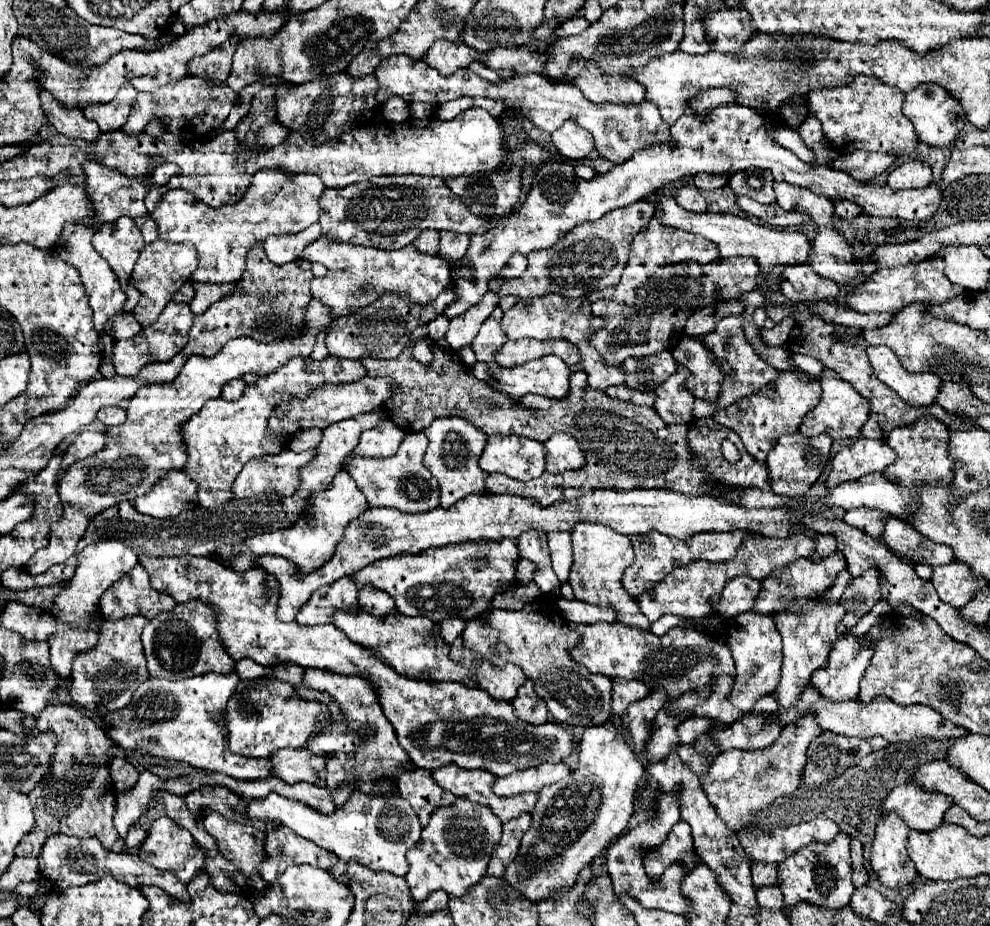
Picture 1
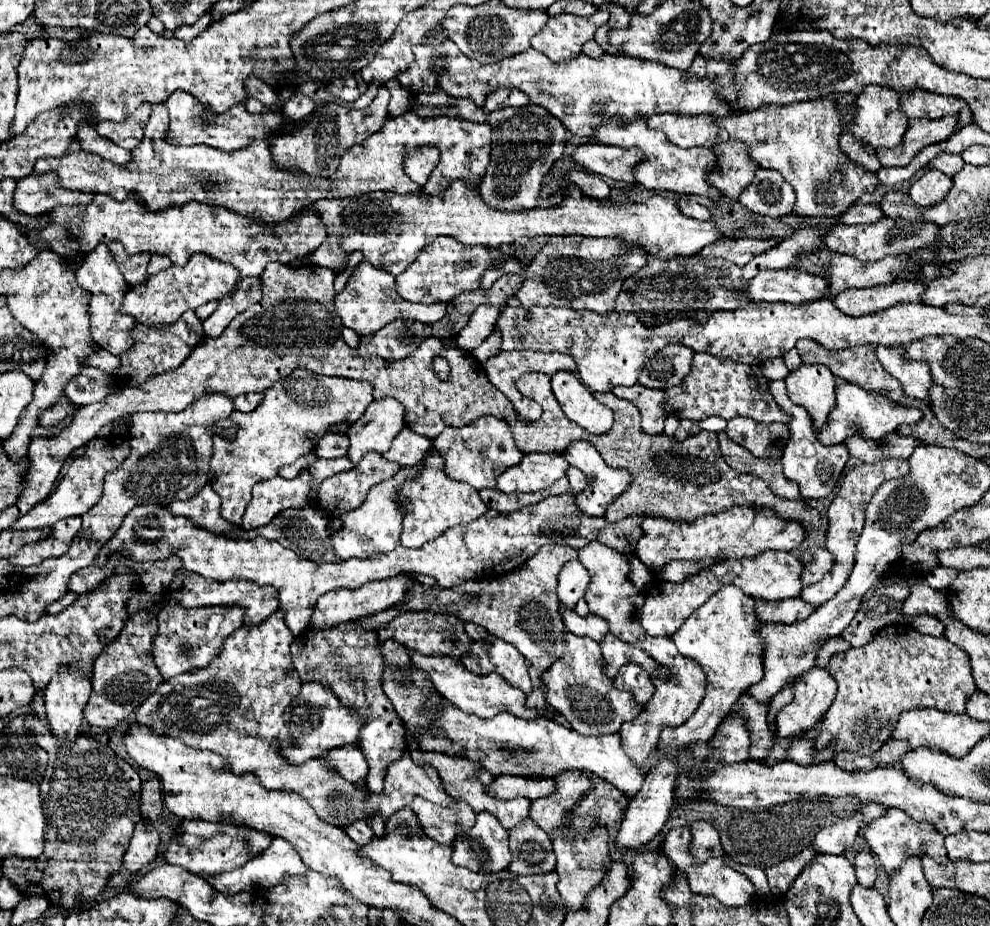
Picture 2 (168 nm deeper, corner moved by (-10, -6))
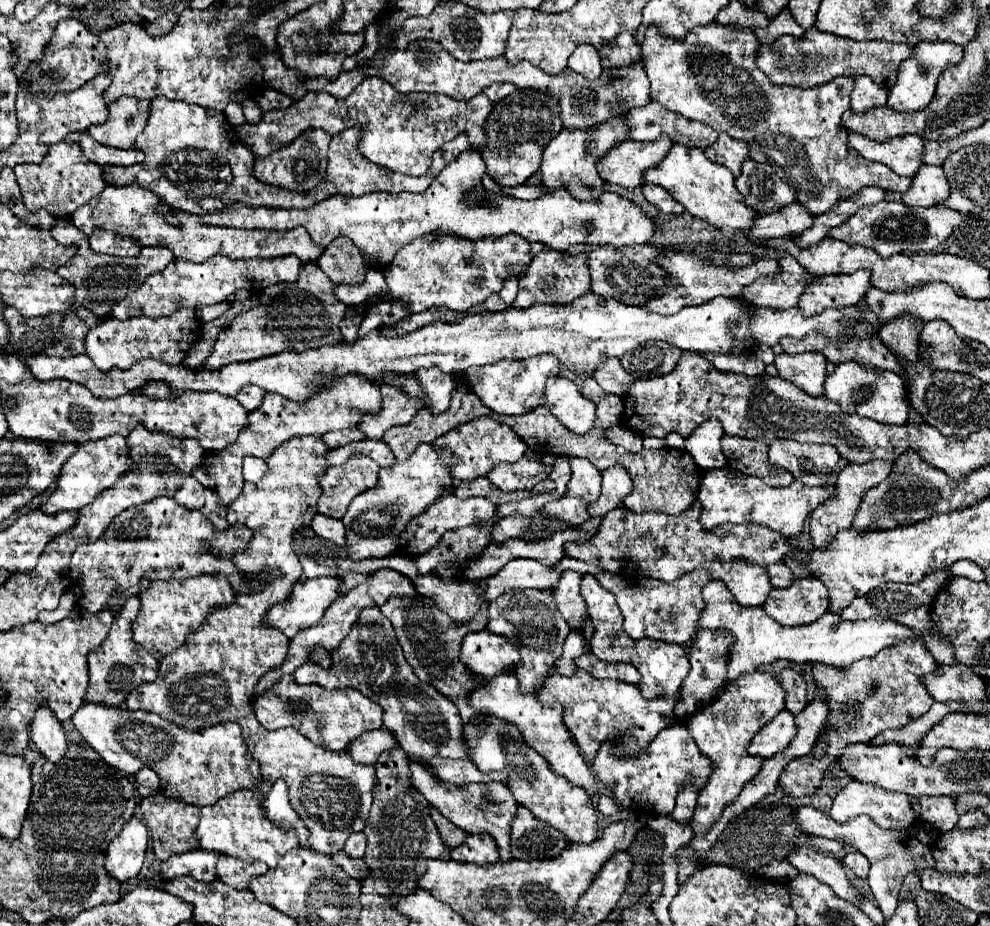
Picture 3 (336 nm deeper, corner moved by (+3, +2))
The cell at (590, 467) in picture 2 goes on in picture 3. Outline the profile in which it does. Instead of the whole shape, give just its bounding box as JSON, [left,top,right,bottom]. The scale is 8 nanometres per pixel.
[588,469,632,517]

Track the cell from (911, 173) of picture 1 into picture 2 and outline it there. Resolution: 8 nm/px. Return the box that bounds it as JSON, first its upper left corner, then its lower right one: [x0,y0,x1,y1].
[909,169,953,207]

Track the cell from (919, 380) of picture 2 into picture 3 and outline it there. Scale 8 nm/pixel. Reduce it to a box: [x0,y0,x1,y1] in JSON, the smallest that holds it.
[880,317,924,357]

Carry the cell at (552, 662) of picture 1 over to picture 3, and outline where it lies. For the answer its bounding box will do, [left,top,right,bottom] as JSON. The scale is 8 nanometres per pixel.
[538,669,682,765]

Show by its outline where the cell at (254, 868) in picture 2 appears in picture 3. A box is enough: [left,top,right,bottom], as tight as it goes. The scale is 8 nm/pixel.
[160,849,218,883]

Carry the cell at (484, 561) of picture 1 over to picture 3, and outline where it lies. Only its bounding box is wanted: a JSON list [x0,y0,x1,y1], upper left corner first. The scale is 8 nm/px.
[264,577,342,639]

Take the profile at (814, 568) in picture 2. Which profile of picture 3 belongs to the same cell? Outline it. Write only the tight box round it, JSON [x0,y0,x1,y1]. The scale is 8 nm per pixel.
[766,565,792,589]

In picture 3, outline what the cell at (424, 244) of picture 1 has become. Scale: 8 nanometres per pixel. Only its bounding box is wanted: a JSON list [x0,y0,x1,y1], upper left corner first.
[384,235,530,313]

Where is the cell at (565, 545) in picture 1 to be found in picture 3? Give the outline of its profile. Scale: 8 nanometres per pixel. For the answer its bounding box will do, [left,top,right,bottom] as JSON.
[554,571,590,631]

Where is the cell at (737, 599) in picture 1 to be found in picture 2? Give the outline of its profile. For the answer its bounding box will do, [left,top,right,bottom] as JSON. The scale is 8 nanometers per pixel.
[753,597,815,623]

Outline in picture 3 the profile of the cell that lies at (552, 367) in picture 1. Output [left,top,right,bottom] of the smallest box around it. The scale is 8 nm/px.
[546,377,596,435]

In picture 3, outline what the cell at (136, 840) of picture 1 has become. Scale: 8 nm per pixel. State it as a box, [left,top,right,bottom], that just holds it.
[104,817,148,883]

